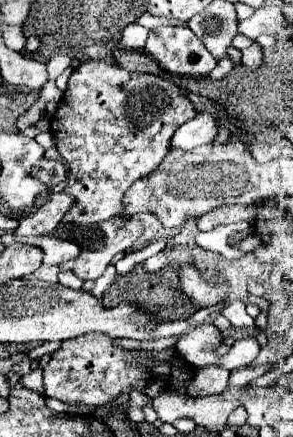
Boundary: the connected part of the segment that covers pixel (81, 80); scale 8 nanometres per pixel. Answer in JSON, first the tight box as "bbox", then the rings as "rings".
{"bbox":[51,61,197,225],"rings":[[[85,61],[75,67],[69,77],[67,91],[55,115],[51,117],[51,133],[55,137],[57,151],[69,167],[67,187],[63,193],[75,199],[61,223],[91,225],[115,217],[121,211],[121,199],[131,183],[159,167],[163,157],[169,153],[169,141],[173,133],[195,115],[197,109],[187,99],[187,93],[183,93],[175,83],[157,75],[131,73],[105,61]]]}

